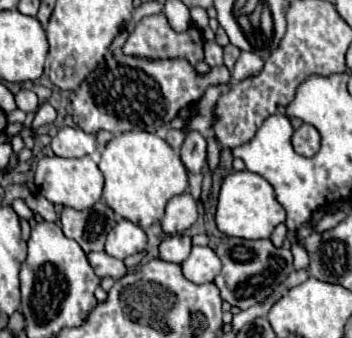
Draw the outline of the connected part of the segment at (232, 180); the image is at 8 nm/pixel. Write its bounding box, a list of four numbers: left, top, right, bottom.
[216,172,286,240]

